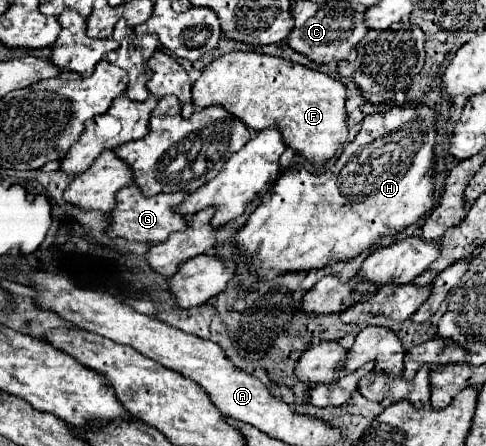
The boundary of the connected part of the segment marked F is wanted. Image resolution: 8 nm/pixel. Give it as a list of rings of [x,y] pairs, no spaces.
[[[243,50],[223,54],[207,64],[199,80],[193,84],[193,102],[197,108],[221,104],[255,132],[279,126],[285,144],[317,166],[333,158],[347,142],[345,98],[345,84],[325,72],[279,56]]]

